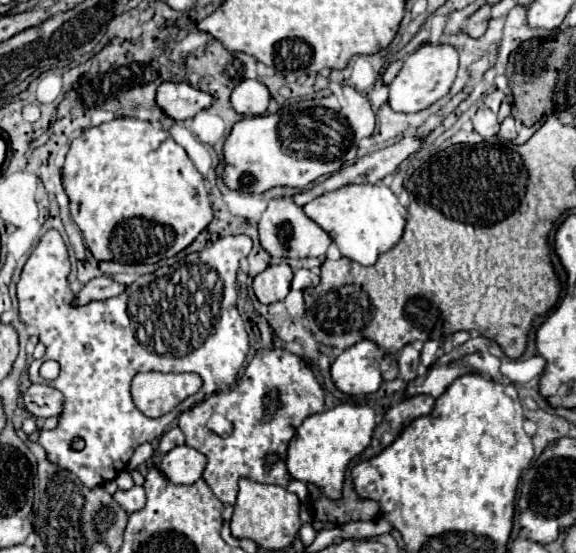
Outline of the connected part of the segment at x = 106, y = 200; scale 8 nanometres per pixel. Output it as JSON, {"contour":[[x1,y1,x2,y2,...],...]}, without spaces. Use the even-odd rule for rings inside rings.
{"contour":[[115,118,115,120,105,122,101,126,83,130,83,134,71,142,71,148,67,152,65,166,63,166,63,186,65,186,65,192,67,192,69,202,71,202,71,206,69,206,71,218,81,228,85,244,91,250,91,254,95,256,95,260,113,260,113,262,121,262,121,264,157,264,159,260,163,260,163,256,171,258,177,252,181,252,183,248,187,248,199,236,199,232,203,232,207,228,207,224,213,218,211,202,209,202,207,190,203,186,203,176,193,166,187,152,171,138,171,134,167,130,155,128,151,122,143,122,139,118]]}

